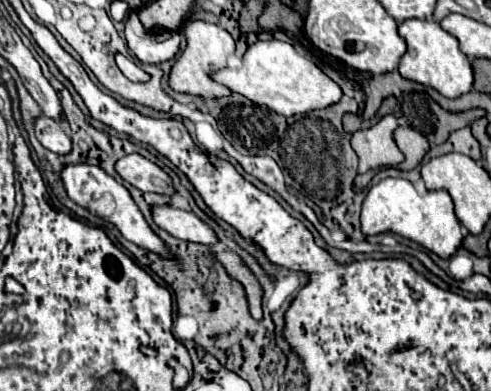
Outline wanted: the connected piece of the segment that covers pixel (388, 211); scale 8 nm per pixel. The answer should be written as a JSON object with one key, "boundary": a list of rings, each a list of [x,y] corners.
{"boundary":[[[381,179],[377,185],[373,185],[363,201],[363,211],[361,211],[361,227],[363,235],[379,235],[379,233],[397,233],[405,239],[411,239],[425,249],[433,251],[441,259],[449,259],[463,241],[463,231],[461,223],[455,217],[453,211],[453,201],[445,189],[439,191],[427,191],[427,193],[417,193],[415,187],[405,181],[405,179]]]}

